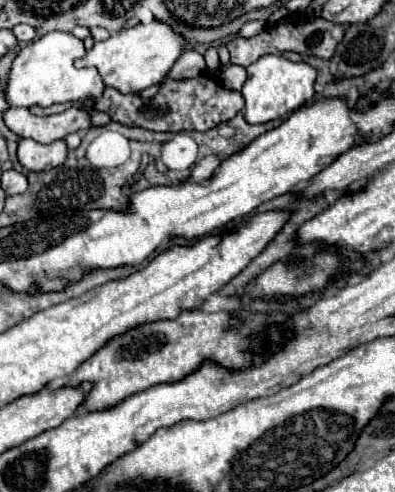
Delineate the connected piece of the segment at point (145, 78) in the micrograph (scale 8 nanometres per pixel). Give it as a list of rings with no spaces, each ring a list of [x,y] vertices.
[[[154,19],[152,23],[138,23],[130,29],[122,29],[106,41],[96,43],[84,59],[76,61],[78,67],[96,67],[106,87],[116,87],[122,93],[142,91],[150,85],[158,85],[174,67],[178,57],[186,51],[188,39],[174,31],[168,23]]]

